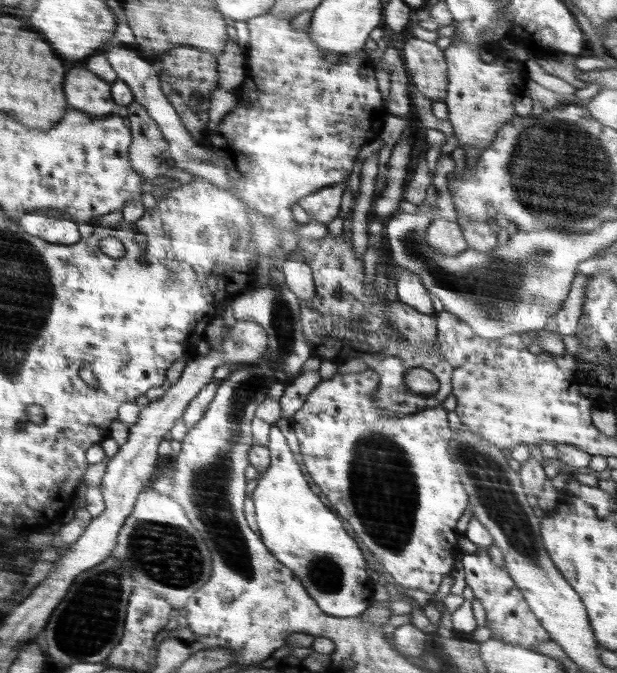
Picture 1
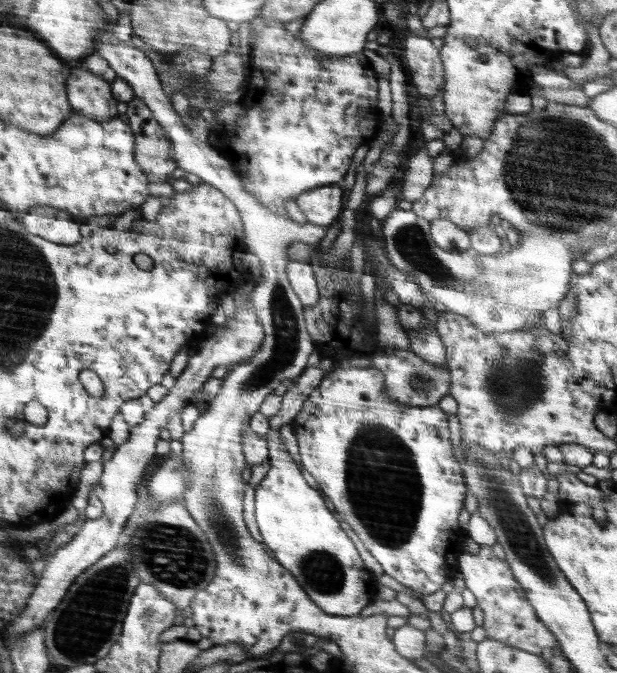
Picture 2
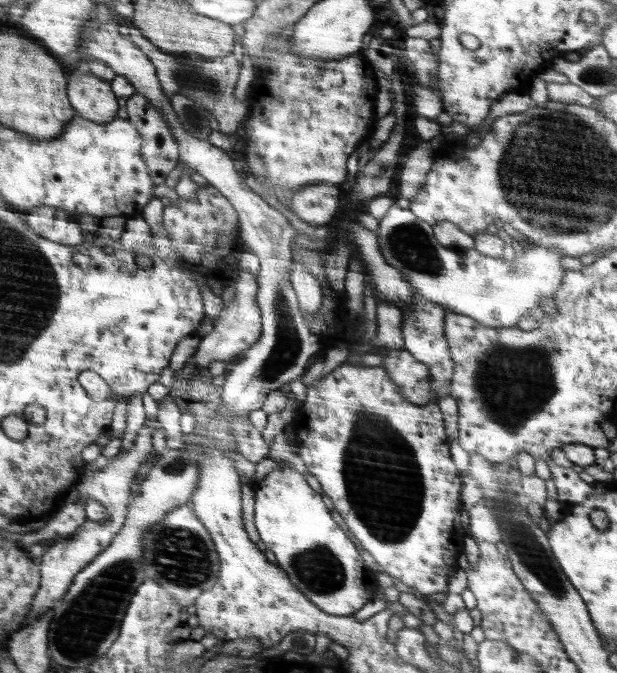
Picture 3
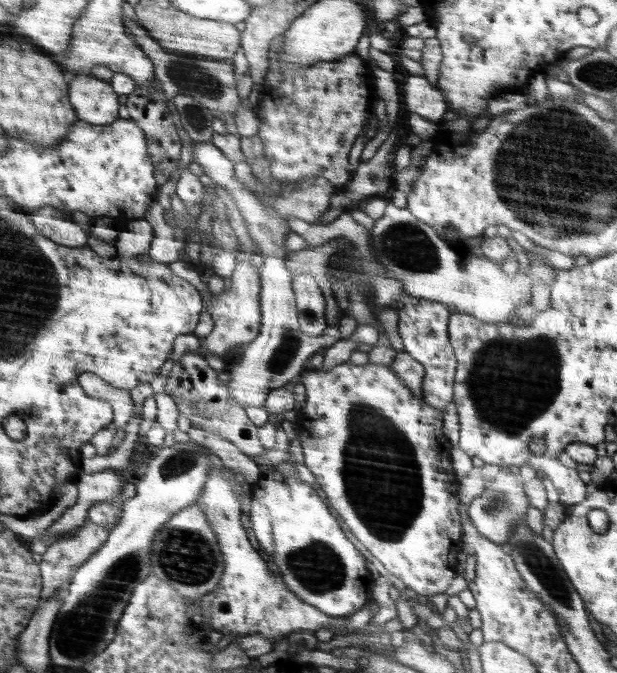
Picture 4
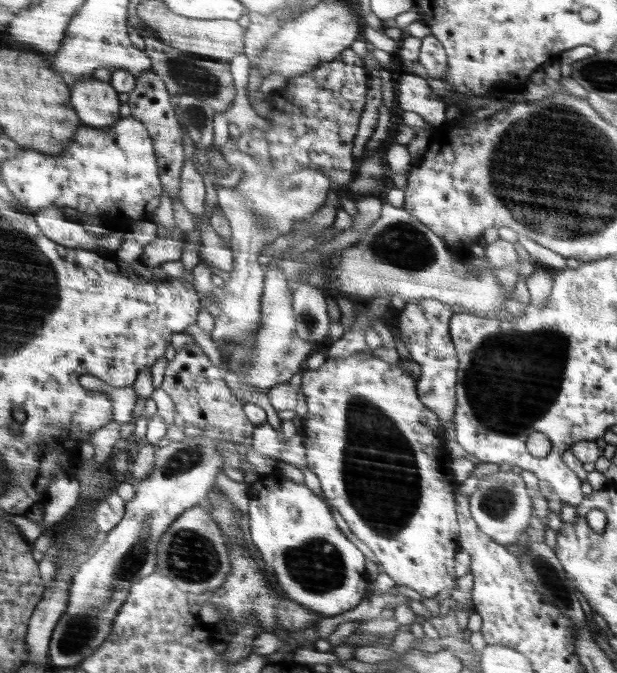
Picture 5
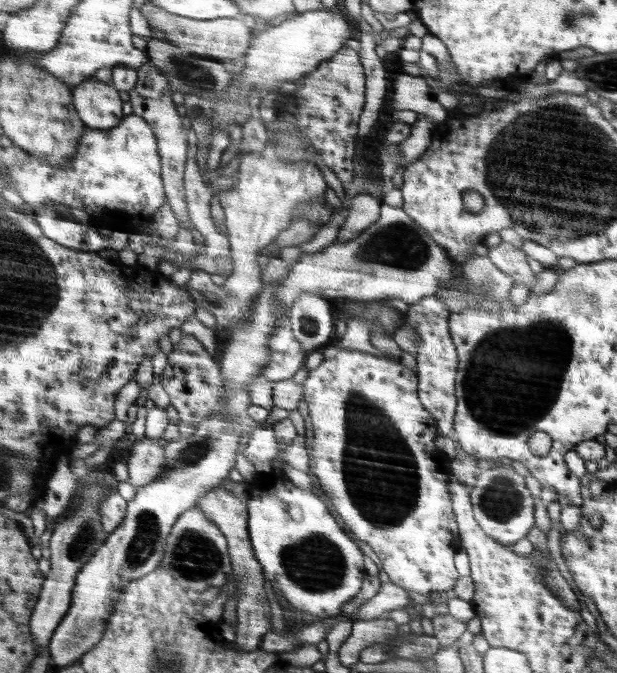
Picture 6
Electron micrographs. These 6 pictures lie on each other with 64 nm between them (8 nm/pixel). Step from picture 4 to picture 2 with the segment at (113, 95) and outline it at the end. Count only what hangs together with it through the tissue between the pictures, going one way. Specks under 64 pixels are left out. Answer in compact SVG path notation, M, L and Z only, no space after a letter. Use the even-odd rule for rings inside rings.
M72 70L70 78L68 78L68 100L72 100L72 108L75 108L76 112L94 118L96 121L107 121L116 116L118 102L116 102L114 92L110 92L110 83L103 77L98 78L90 72Z

